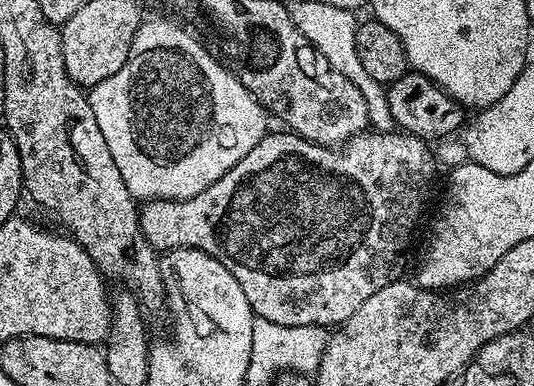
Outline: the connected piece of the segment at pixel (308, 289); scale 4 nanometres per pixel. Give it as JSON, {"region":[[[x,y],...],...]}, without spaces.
{"region":[[[279,129],[283,131],[272,130],[257,141],[257,145],[253,145],[253,149],[249,149],[249,153],[245,153],[245,157],[241,157],[241,161],[237,161],[237,165],[233,165],[233,169],[229,169],[229,173],[225,173],[221,177],[217,177],[217,181],[213,181],[213,185],[209,185],[205,189],[201,189],[201,193],[197,193],[188,199],[148,199],[138,208],[139,224],[145,233],[145,237],[149,241],[149,245],[155,248],[156,252],[166,253],[173,249],[181,249],[188,247],[189,249],[197,249],[209,253],[209,257],[217,257],[217,261],[221,261],[221,265],[225,265],[225,269],[229,269],[229,273],[233,273],[233,277],[237,277],[237,281],[241,285],[241,289],[245,293],[245,297],[251,306],[251,312],[260,319],[265,321],[273,321],[273,325],[285,325],[286,327],[322,327],[324,329],[334,328],[340,323],[344,323],[349,317],[353,317],[353,313],[357,313],[357,308],[364,301],[369,301],[369,297],[373,297],[373,293],[377,293],[377,289],[385,289],[385,285],[389,285],[396,278],[395,275],[407,263],[407,250],[411,247],[411,238],[415,235],[415,226],[419,223],[419,218],[423,215],[423,210],[427,207],[427,198],[431,195],[431,182],[435,179],[435,167],[437,168],[437,159],[424,140],[419,139],[415,135],[400,133],[398,130],[393,131],[376,131],[368,129],[362,135],[354,135],[352,139],[348,139],[338,149],[335,147],[325,147],[322,143],[312,142],[310,139],[304,139],[302,135],[292,133],[287,129]]]}

